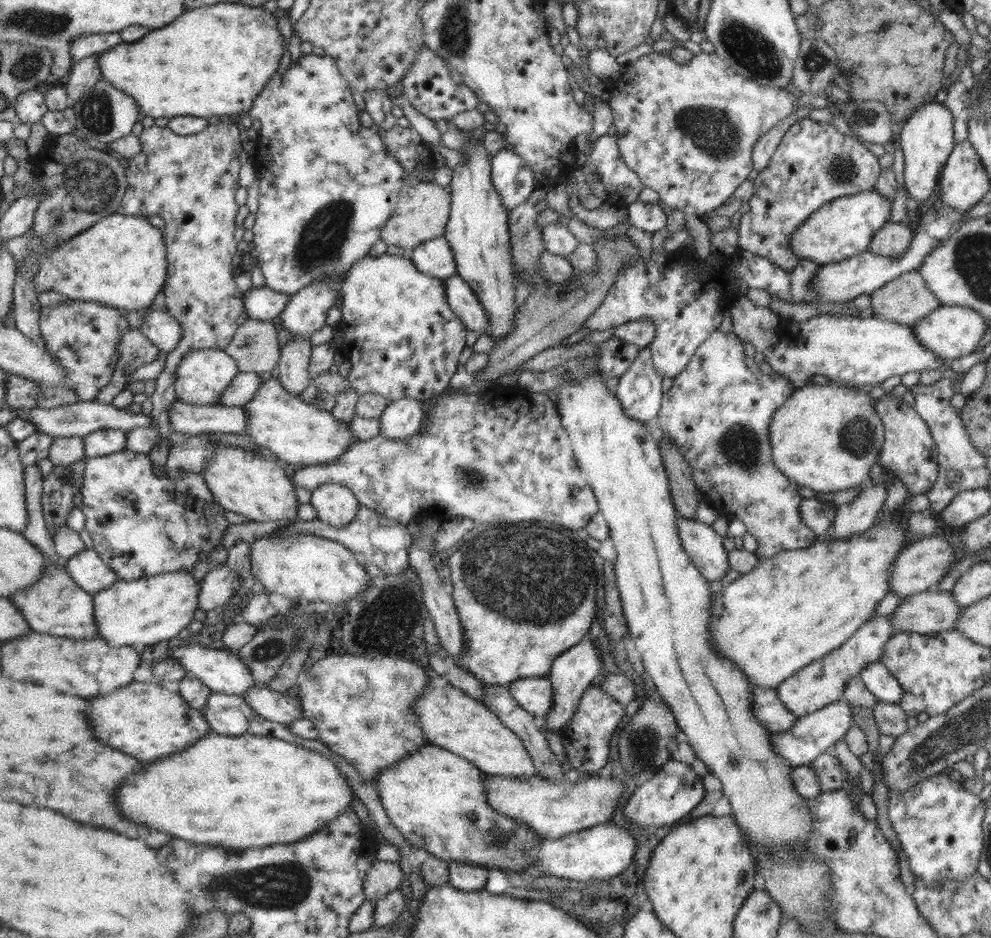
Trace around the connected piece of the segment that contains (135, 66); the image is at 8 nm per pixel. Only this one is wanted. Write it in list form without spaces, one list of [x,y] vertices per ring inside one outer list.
[[[224,1],[218,4],[211,4],[208,7],[201,7],[198,9],[190,10],[171,24],[164,26],[160,29],[152,29],[147,36],[140,38],[134,43],[122,43],[110,48],[107,52],[100,54],[98,65],[103,73],[103,78],[110,82],[115,88],[122,90],[128,94],[136,103],[138,103],[138,110],[146,116],[152,118],[167,117],[172,118],[175,116],[198,116],[200,118],[210,118],[210,116],[224,116],[224,114],[234,115],[240,112],[248,112],[254,106],[254,100],[263,92],[267,85],[272,81],[272,78],[277,74],[280,68],[280,60],[286,52],[284,48],[284,38],[278,30],[278,19],[273,13],[271,6],[252,7],[252,5],[242,3],[231,3]]]

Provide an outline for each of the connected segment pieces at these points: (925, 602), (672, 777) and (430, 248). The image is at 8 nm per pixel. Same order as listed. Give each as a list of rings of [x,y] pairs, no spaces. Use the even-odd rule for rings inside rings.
[[[934,588],[905,597],[890,619],[897,632],[933,635],[953,630],[960,614],[962,607],[954,595]]]
[[[670,758],[652,778],[640,782],[624,806],[624,816],[635,825],[659,828],[662,825],[676,825],[687,819],[687,816],[698,804],[704,794],[704,781],[688,764]]]
[[[436,237],[407,252],[418,271],[441,279],[456,275],[456,261],[448,241]]]

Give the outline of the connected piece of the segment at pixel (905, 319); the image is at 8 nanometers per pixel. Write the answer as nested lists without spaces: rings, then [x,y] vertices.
[[[920,271],[904,272],[871,294],[873,316],[912,325],[940,307],[940,300],[926,285]]]

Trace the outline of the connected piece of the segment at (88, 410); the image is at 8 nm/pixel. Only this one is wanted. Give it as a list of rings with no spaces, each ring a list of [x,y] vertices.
[[[76,401],[74,404],[56,406],[56,408],[36,407],[30,410],[16,409],[16,416],[22,419],[30,419],[36,425],[36,432],[40,431],[53,437],[85,437],[87,434],[98,430],[123,430],[128,432],[132,428],[150,427],[152,424],[152,415],[140,413],[132,413],[118,408],[112,403],[100,404],[100,402],[92,401]]]

